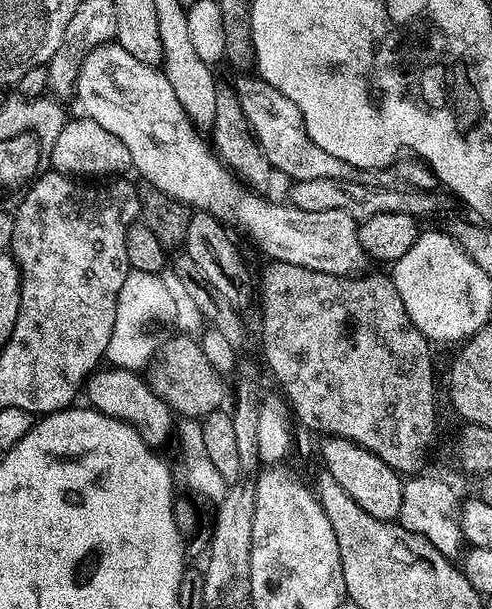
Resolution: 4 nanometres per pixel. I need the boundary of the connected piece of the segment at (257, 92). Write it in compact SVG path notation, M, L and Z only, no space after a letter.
M238 78L232 82L232 89L240 100L240 106L244 108L244 114L248 124L254 130L256 140L264 152L264 156L270 161L271 167L282 174L287 174L294 182L304 180L320 180L321 178L349 178L352 167L344 160L336 160L336 156L328 156L308 136L308 132L302 123L300 108L284 96L272 84L268 84L262 78Z

